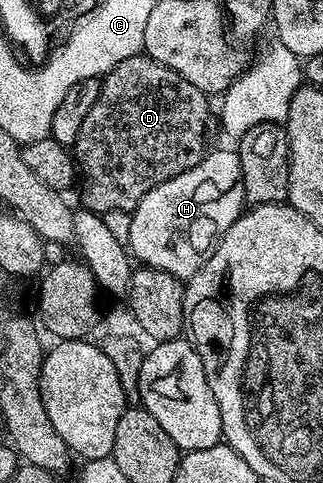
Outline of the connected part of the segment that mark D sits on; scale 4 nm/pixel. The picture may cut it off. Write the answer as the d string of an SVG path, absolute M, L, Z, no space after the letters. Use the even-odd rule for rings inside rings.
M139 53L128 57L128 61L120 61L120 65L116 65L102 79L100 97L96 97L96 105L92 105L92 110L88 113L88 117L84 117L84 125L80 125L80 137L76 137L72 148L74 162L77 170L80 172L80 187L82 183L81 206L85 210L94 211L103 217L109 216L109 211L132 213L136 209L136 205L144 197L144 193L156 189L156 185L160 185L180 173L192 169L208 154L206 138L210 135L210 103L211 100L203 91L196 89L196 85L190 84L189 81L184 81L184 77L180 77L180 73L160 65L160 61L156 61L151 55Z

